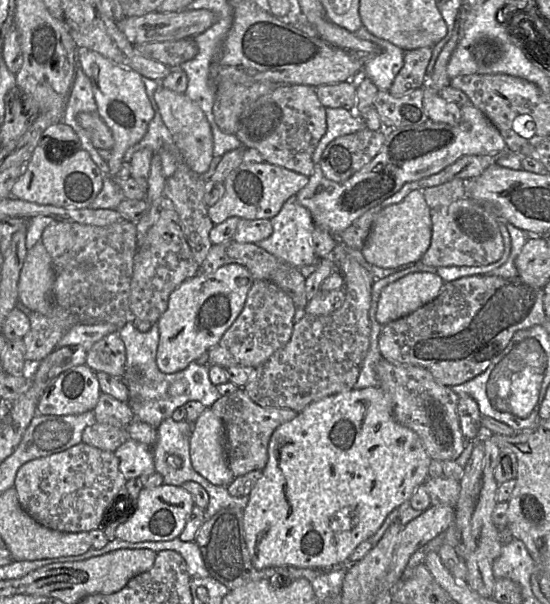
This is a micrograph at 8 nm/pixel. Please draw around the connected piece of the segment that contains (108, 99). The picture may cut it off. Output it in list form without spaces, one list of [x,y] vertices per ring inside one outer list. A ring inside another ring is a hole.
[[[78,48],[77,65],[90,79],[97,113],[110,128],[114,145],[111,149],[109,176],[117,175],[128,148],[139,142],[147,132],[154,109],[147,95],[143,76],[131,68],[117,64],[100,53],[87,48]]]

